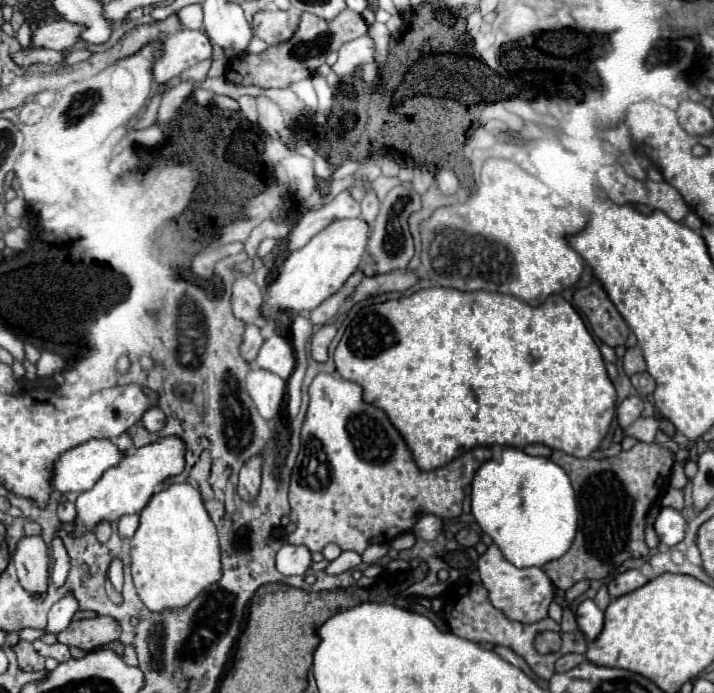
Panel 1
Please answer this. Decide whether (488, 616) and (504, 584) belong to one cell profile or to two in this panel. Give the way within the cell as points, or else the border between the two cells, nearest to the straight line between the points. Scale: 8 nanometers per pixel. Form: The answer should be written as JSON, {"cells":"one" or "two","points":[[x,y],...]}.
{"cells":"two","points":[[483,585],[489,593],[492,605],[496,609],[503,611],[506,617],[509,617],[511,620],[530,624],[541,621],[549,616]]}

